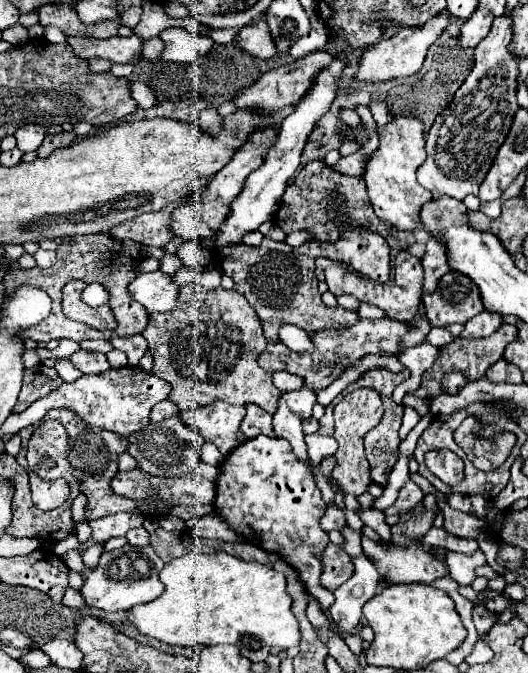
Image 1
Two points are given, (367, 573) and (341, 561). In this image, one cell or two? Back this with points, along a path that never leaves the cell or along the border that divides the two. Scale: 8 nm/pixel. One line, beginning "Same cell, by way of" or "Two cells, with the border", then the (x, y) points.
Two cells, with the border (333, 592), (341, 584), (347, 582), (349, 578), (352, 578), (352, 575), (355, 573), (355, 565), (352, 558)

